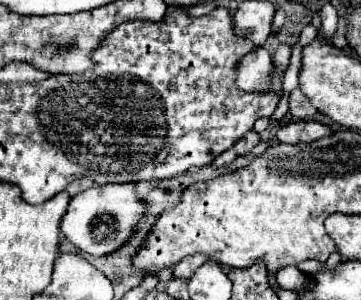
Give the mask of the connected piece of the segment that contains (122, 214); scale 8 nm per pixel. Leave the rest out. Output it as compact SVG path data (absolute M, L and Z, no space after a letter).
M132 184L92 186L90 190L84 190L74 198L70 198L68 210L60 222L60 230L80 250L94 256L104 256L120 248L124 240L128 240L132 228L142 216L144 216L144 204L134 194Z

